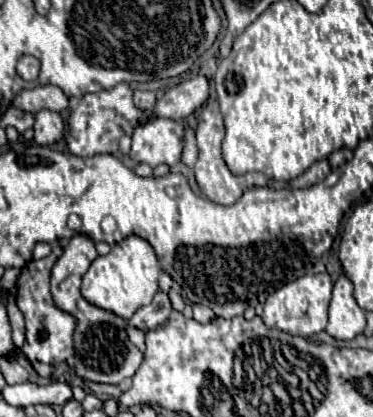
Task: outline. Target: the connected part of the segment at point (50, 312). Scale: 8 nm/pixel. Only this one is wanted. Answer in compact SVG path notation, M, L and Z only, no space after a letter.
M59 249L53 251L53 255L39 259L39 261L29 261L19 275L17 281L17 307L25 315L25 343L21 347L21 353L29 361L39 361L39 363L51 363L53 361L53 351L57 347L57 363L63 363L67 357L73 355L73 331L77 327L77 319L65 311L61 311L49 293L49 275L51 267L59 257Z

